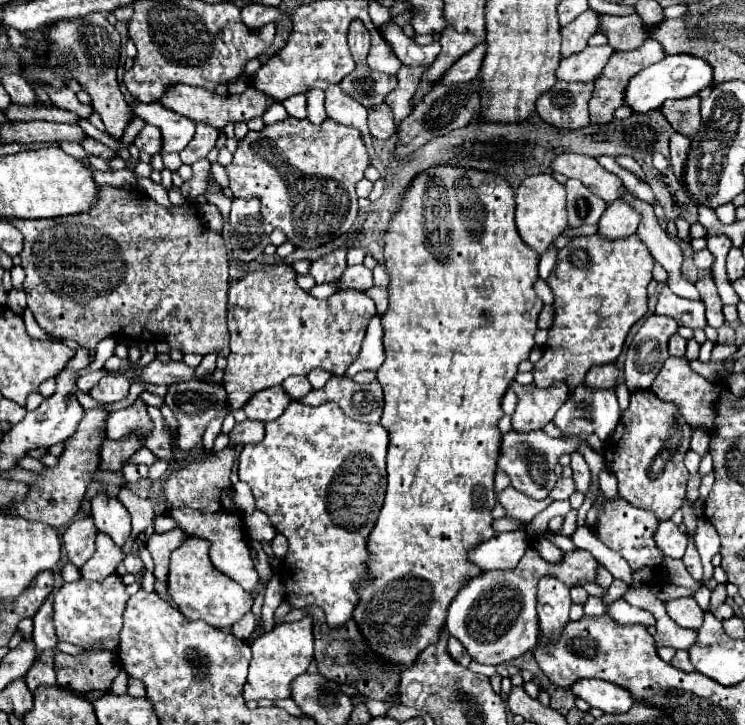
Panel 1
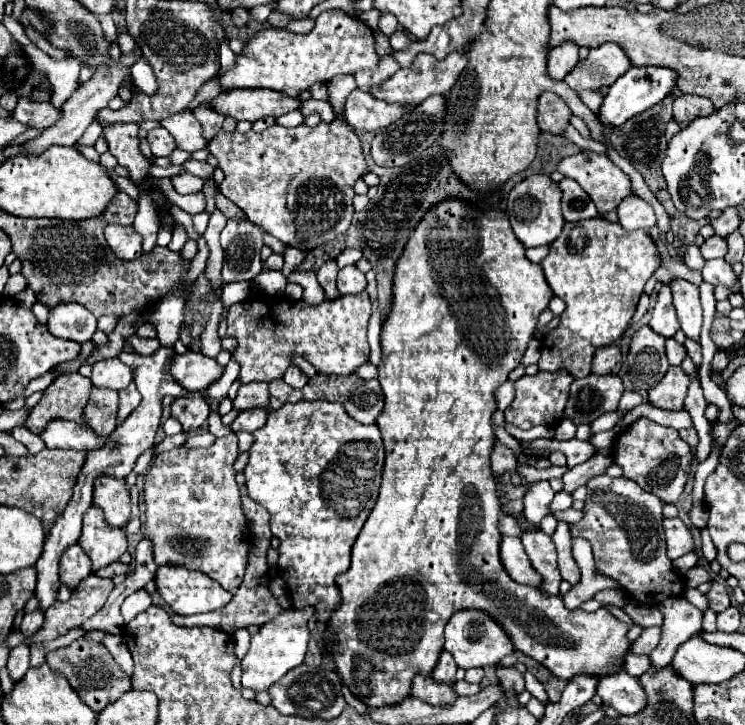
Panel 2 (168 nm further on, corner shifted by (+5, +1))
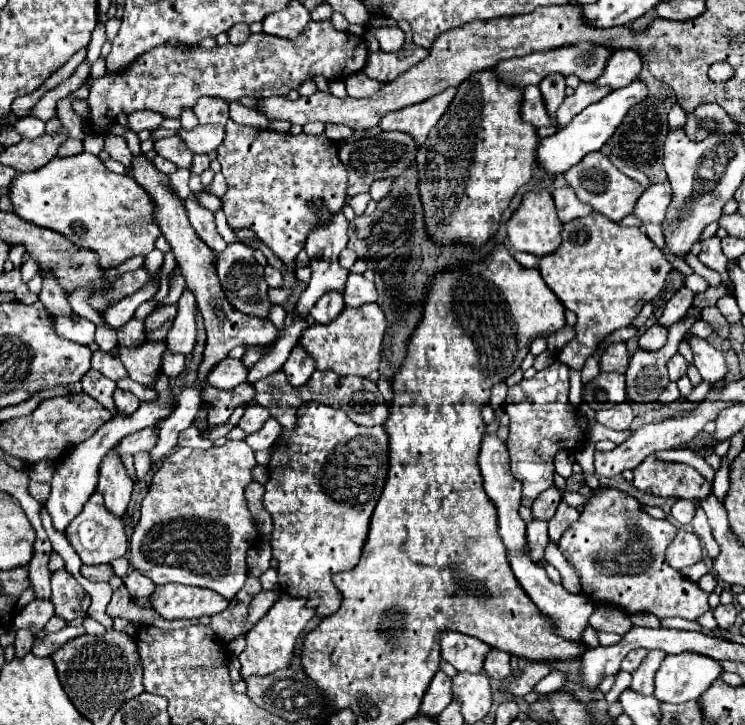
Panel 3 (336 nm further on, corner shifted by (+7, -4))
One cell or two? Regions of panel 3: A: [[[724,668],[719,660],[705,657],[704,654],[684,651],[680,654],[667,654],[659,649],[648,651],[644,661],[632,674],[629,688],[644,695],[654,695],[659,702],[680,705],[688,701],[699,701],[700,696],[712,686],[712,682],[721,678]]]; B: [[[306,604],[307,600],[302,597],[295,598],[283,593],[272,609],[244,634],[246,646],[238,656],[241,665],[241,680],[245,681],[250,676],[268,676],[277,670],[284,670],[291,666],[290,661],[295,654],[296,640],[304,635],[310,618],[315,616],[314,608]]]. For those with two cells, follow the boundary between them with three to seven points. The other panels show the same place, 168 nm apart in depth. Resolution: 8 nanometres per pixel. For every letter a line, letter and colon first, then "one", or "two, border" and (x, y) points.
A: two, border (667, 654), (652, 679), (653, 694)
B: one

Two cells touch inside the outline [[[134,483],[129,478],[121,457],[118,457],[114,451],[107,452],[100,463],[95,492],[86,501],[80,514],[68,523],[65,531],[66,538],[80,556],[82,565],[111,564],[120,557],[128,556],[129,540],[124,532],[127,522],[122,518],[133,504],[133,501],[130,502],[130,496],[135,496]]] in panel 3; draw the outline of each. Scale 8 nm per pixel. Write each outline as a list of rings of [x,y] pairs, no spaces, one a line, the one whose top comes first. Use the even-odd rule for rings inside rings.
[[[109,451],[102,458],[96,492],[104,499],[104,505],[112,514],[123,518],[133,501],[130,496],[135,496],[133,486],[135,482],[129,478],[126,467],[114,451]]]
[[[95,491],[84,504],[80,514],[68,523],[65,535],[76,554],[80,556],[82,565],[111,564],[120,557],[128,556],[129,540],[124,532],[126,523],[107,510],[103,497]]]

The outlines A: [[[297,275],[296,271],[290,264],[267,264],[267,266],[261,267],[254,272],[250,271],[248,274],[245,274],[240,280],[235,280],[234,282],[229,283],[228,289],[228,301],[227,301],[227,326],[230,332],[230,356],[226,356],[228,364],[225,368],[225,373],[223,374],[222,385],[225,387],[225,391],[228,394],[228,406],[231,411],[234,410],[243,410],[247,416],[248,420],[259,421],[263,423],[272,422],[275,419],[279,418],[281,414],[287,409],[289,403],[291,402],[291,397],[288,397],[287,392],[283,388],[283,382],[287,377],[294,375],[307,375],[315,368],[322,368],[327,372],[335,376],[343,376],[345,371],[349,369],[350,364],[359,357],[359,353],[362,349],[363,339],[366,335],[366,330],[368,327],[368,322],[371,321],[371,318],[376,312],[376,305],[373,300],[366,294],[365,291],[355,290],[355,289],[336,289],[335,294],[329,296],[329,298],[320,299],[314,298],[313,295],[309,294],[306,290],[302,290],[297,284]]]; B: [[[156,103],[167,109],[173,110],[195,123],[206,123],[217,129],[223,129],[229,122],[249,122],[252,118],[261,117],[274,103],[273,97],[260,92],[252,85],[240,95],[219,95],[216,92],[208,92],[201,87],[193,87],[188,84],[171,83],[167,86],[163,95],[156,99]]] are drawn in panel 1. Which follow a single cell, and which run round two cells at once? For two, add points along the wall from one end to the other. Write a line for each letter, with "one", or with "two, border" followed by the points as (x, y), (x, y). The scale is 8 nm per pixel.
A: two, border (281, 385), (272, 385), (261, 389), (249, 399), (242, 409)
B: one

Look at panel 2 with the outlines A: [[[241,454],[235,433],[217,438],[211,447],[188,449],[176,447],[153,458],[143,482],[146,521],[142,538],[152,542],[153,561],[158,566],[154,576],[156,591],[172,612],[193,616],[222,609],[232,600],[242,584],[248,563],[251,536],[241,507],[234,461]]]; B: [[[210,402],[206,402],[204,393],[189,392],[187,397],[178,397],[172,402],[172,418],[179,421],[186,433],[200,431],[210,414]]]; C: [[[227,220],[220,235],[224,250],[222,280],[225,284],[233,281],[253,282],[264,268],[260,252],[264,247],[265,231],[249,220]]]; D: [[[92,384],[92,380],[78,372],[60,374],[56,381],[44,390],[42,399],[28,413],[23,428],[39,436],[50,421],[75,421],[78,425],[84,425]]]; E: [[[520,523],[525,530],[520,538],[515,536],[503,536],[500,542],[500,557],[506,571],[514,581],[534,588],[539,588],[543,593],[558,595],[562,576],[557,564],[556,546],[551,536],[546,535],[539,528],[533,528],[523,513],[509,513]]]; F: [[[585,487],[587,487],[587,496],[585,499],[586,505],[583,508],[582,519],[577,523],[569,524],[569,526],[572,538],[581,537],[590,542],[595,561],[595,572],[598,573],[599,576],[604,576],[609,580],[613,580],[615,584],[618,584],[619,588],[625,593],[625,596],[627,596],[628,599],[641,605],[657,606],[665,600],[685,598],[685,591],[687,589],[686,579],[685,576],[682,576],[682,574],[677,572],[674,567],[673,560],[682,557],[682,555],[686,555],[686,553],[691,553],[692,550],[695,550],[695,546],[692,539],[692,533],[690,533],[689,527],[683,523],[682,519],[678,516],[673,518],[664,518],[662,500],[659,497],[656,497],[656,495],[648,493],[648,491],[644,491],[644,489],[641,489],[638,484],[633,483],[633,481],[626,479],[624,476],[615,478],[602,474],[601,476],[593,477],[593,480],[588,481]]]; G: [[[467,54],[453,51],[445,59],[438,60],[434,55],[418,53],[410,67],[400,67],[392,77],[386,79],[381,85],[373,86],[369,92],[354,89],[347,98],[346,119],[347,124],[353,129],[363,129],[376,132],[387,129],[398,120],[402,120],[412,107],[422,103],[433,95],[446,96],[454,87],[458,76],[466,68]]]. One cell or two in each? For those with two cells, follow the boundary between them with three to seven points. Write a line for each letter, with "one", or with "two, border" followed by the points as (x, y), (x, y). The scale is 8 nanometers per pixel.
A: two, border (158, 566), (171, 564), (203, 572), (232, 594)
B: one
C: one
D: one
E: two, border (519, 538), (518, 540), (531, 566), (542, 578), (539, 588)
F: two, border (665, 518), (662, 522), (662, 528), (666, 553), (672, 560)
G: two, border (369, 92), (379, 100), (407, 105), (410, 108)

